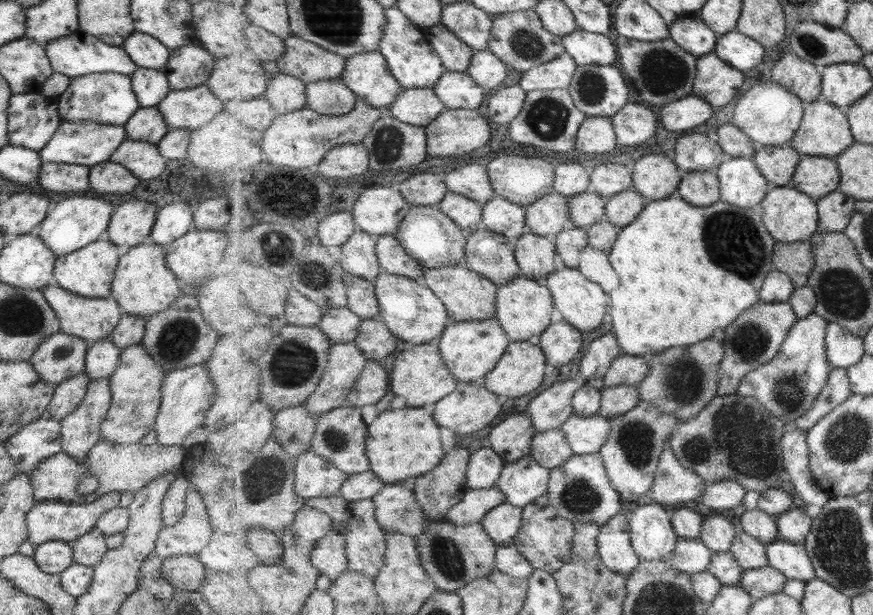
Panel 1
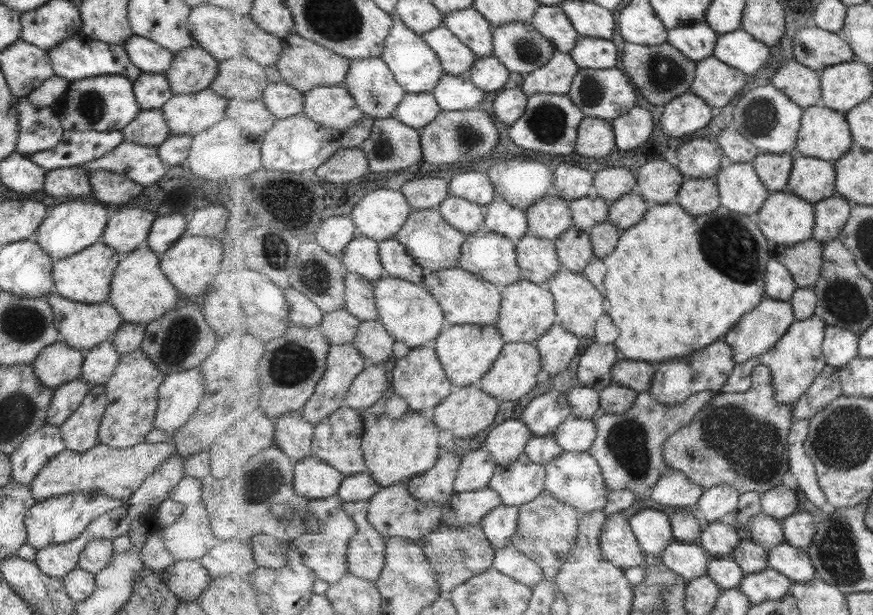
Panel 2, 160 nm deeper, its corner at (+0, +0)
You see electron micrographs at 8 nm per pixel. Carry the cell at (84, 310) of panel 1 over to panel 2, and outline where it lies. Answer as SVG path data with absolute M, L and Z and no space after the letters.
M56 292L45 296L46 303L50 306L53 324L61 336L61 340L71 348L86 352L87 350L111 339L114 332L123 323L119 313L107 303L81 304L61 298Z

